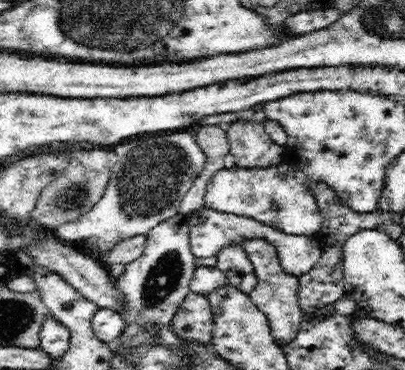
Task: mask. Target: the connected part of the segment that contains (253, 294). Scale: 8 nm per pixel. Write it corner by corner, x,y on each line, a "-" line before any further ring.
251,239
243,246
258,275
257,285
248,293
254,304
265,314
275,344
291,343
299,331
304,313
297,308
297,277
283,271
277,249
263,239

